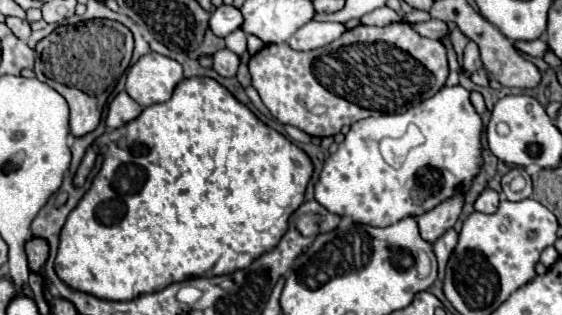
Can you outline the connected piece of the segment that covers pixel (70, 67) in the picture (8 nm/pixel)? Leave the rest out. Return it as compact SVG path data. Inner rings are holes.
M88 20L58 26L36 46L36 76L58 90L70 106L70 132L84 136L92 132L102 116L102 108L114 90L120 74L132 58L132 32L114 20Z

